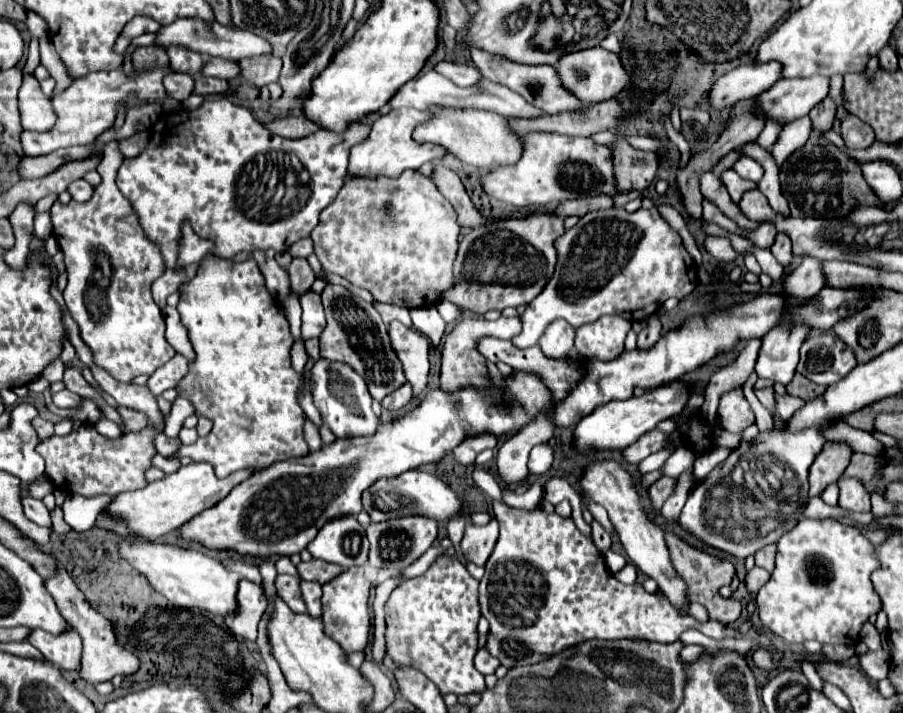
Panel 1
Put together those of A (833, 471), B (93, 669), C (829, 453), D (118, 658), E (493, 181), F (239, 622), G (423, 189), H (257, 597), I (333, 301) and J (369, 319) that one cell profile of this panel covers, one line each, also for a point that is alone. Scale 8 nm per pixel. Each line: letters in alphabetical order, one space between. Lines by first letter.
A C
B D
E
F H
G
I J

